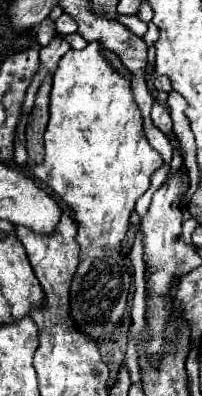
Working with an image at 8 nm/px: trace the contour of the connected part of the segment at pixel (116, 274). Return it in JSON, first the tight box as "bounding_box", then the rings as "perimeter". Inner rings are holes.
{"bounding_box":[32,42,164,340],"perimeter":[[[90,42],[84,50],[70,48],[62,56],[58,70],[54,72],[54,84],[50,94],[50,122],[44,140],[44,166],[36,166],[32,172],[74,210],[74,218],[80,224],[76,236],[76,242],[80,244],[80,266],[72,280],[70,316],[82,332],[98,340],[104,334],[112,332],[116,322],[124,314],[132,276],[126,272],[124,262],[120,260],[120,242],[130,226],[128,218],[134,210],[136,200],[148,190],[150,176],[164,164],[164,160],[150,146],[144,134],[144,120],[140,108],[136,106],[130,82],[122,74],[116,74],[112,66],[108,66],[104,50],[100,50],[96,42]]]}

